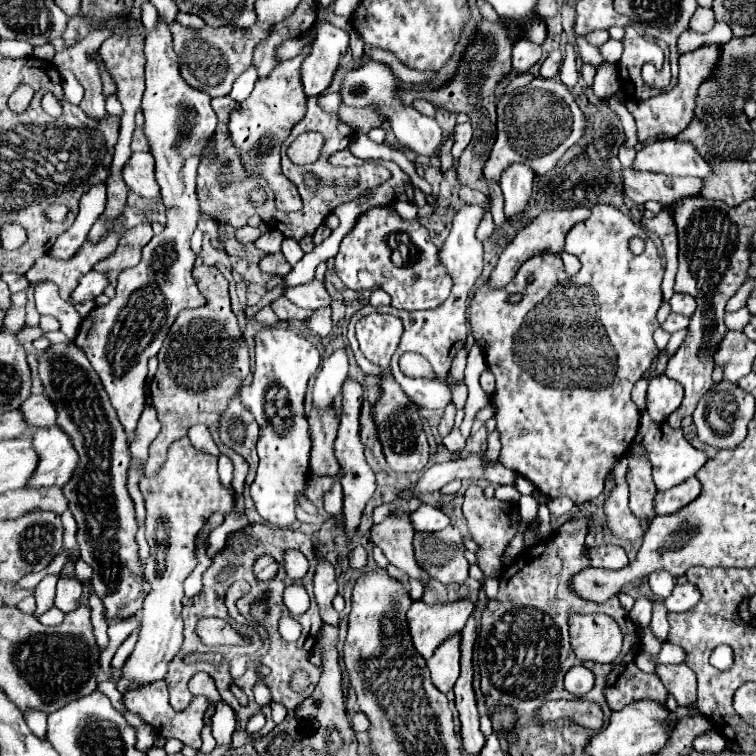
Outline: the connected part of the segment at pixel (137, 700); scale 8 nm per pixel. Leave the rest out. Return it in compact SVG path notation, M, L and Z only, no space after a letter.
M156 680L156 684L140 684L140 688L128 688L128 692L124 692L124 704L128 710L136 712L142 716L144 722L152 724L158 730L158 736L164 738L178 738L180 742L192 746L194 750L200 748L202 740L200 740L200 730L204 726L202 716L208 708L208 700L206 698L192 698L190 706L182 712L176 712L170 704L168 704L168 690L164 680Z

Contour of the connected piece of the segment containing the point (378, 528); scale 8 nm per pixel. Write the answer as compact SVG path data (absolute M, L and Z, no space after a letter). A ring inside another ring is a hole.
M388 516L384 522L374 524L370 530L370 540L384 552L388 562L404 570L408 576L420 578L426 584L428 576L422 568L418 568L414 560L412 536L414 528L408 516Z

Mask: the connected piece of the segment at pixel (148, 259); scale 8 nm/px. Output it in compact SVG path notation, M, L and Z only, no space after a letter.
M158 16L156 26L146 32L144 54L144 134L156 160L156 182L166 208L166 228L146 244L138 266L120 272L116 298L112 298L106 306L94 308L82 320L74 340L86 352L92 368L98 372L128 436L136 430L136 422L144 410L144 380L148 372L148 358L158 354L180 310L198 308L204 304L204 296L190 276L196 260L196 254L190 248L190 236L196 230L200 218L200 202L196 196L196 168L200 164L200 148L204 140L214 134L218 124L216 112L210 106L210 96L190 88L180 78L180 62L172 50L172 36L162 16Z

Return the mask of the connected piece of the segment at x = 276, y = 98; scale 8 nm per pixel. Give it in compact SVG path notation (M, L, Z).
M288 60L284 64L278 64L272 74L258 78L252 94L240 102L236 110L230 112L228 120L230 140L238 150L242 166L250 176L262 176L268 182L268 188L272 188L276 196L278 210L284 212L294 212L300 208L300 194L296 186L288 182L288 178L280 172L280 146L288 138L294 124L304 118L306 100L308 98L302 90L298 64L294 60Z

